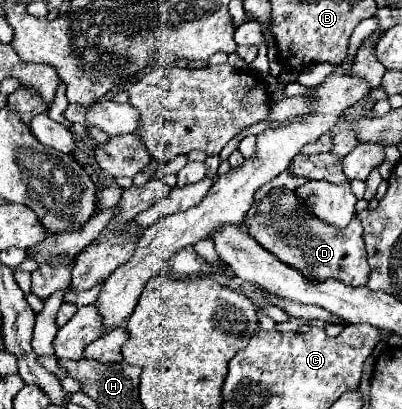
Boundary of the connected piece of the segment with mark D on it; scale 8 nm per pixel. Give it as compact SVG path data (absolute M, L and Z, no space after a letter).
M284 191L284 197L278 201L278 205L272 205L268 197L258 203L258 211L250 221L250 235L280 261L300 269L306 277L332 277L348 285L366 285L368 281L370 267L362 241L362 225L352 219L344 231L336 233L336 229L328 229L328 225L322 221L308 217L302 201L292 191Z

